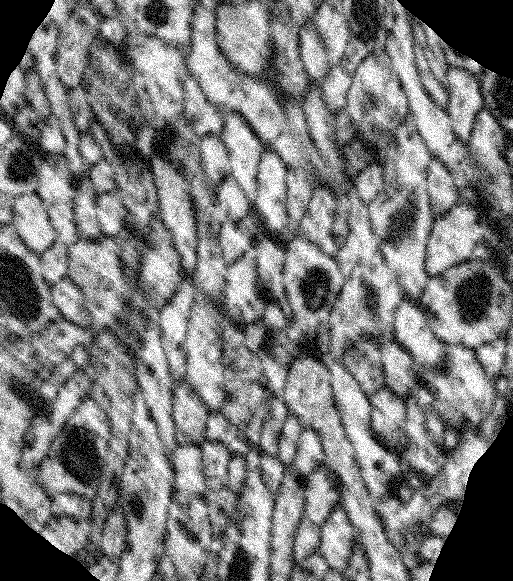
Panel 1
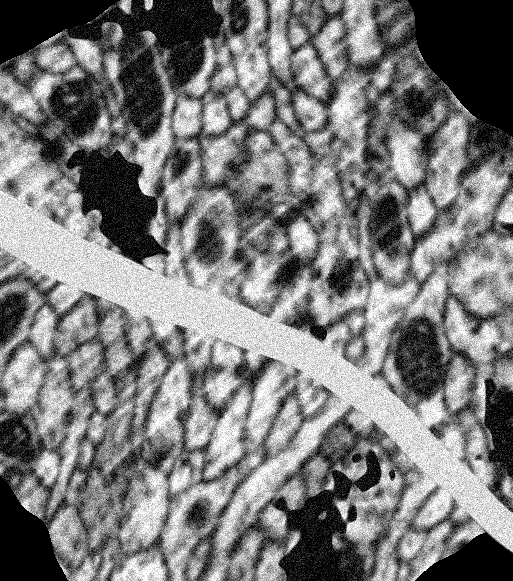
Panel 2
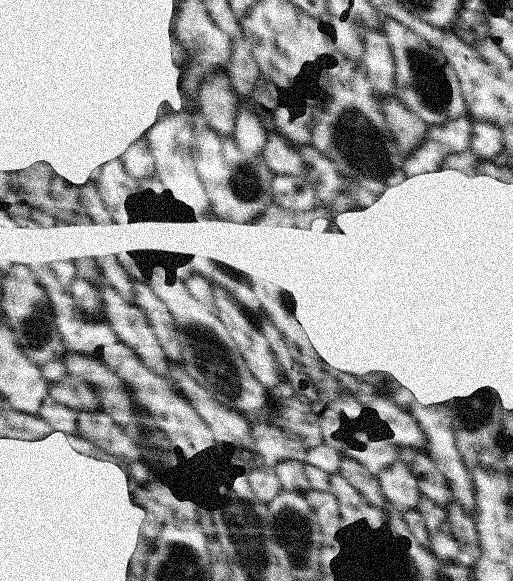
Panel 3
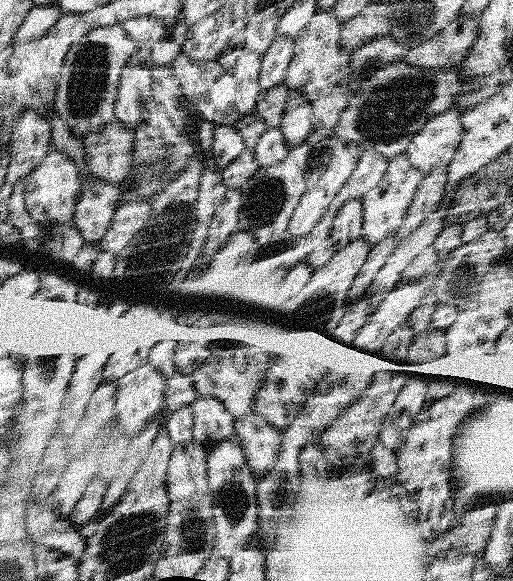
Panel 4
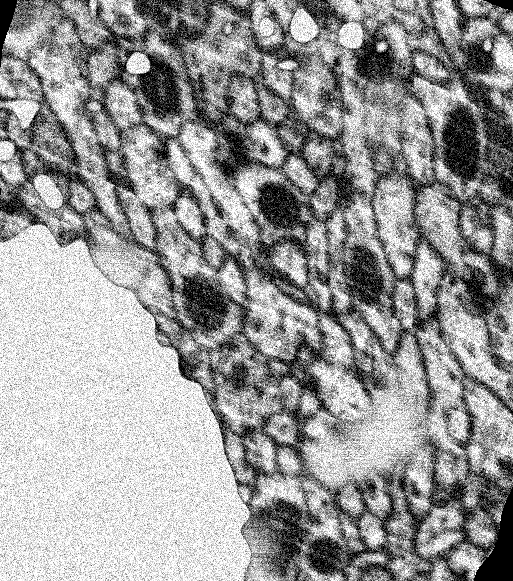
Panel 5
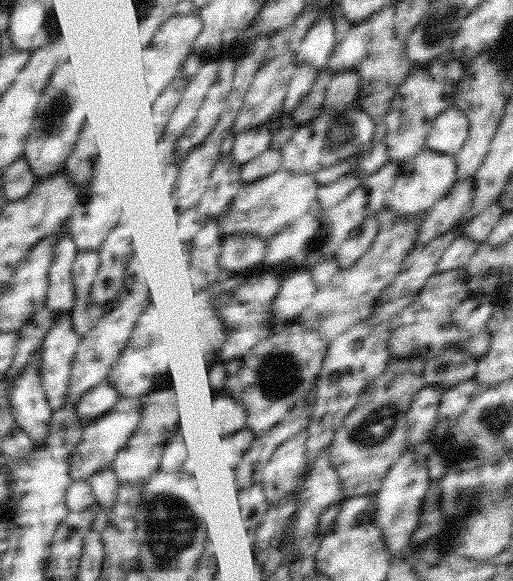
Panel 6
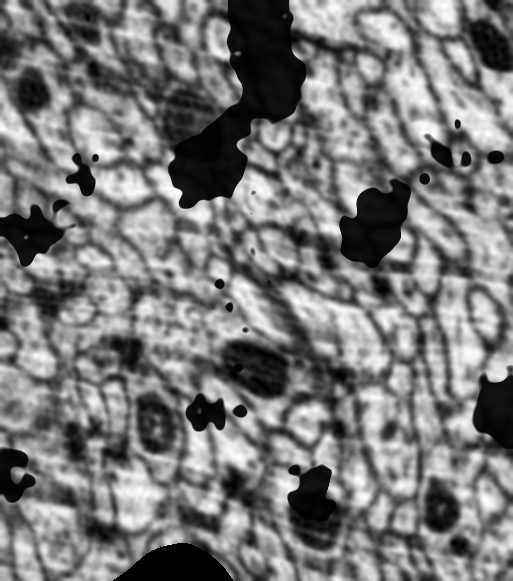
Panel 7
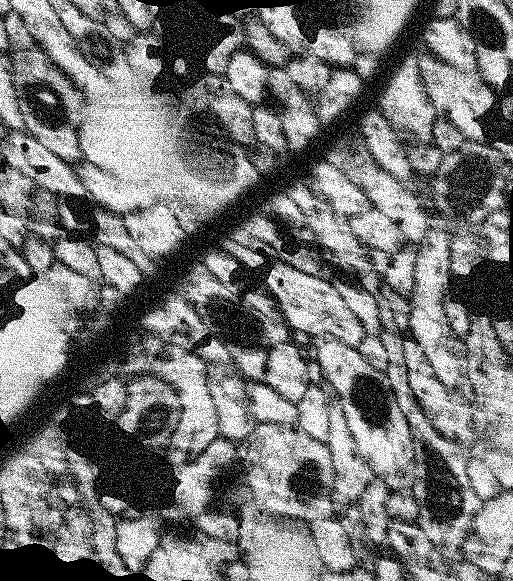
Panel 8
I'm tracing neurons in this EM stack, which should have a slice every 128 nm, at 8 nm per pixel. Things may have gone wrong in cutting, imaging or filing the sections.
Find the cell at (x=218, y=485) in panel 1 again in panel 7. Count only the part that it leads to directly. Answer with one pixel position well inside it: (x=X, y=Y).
(x=287, y=452)

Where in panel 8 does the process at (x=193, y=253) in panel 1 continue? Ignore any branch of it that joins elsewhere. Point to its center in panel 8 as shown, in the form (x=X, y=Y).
(x=120, y=197)

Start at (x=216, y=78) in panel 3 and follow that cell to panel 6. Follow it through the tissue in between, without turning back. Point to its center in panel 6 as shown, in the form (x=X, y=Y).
(x=342, y=90)

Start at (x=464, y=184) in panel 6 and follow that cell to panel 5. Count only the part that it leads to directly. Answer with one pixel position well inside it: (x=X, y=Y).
(x=142, y=224)

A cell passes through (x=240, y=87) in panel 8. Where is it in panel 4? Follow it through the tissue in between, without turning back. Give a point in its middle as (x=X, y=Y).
(x=292, y=22)

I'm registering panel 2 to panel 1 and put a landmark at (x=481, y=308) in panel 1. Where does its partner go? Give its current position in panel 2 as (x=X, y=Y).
(x=500, y=271)

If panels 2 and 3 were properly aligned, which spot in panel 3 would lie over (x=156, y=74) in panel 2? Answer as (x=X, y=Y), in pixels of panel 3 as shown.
(x=265, y=540)

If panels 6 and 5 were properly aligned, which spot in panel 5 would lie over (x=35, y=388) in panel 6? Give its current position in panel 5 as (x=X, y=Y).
(x=431, y=427)

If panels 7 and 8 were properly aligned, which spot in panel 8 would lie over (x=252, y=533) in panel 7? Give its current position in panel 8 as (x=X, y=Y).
(x=235, y=503)

